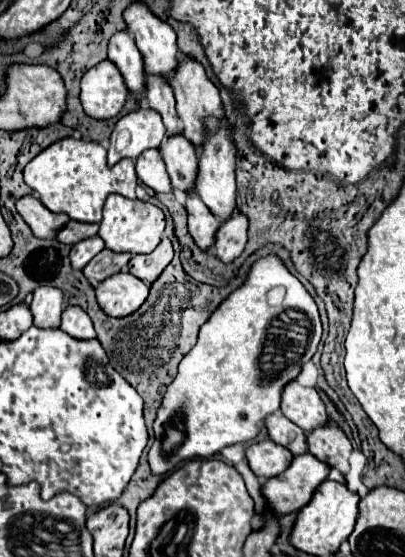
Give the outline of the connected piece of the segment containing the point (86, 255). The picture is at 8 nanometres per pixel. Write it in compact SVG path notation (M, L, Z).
M99 236L85 238L85 240L77 242L77 244L73 244L73 248L71 248L71 252L69 252L71 266L73 266L75 270L83 270L83 268L87 266L87 262L89 262L95 254L99 254L103 248L105 248L105 244L101 242Z

